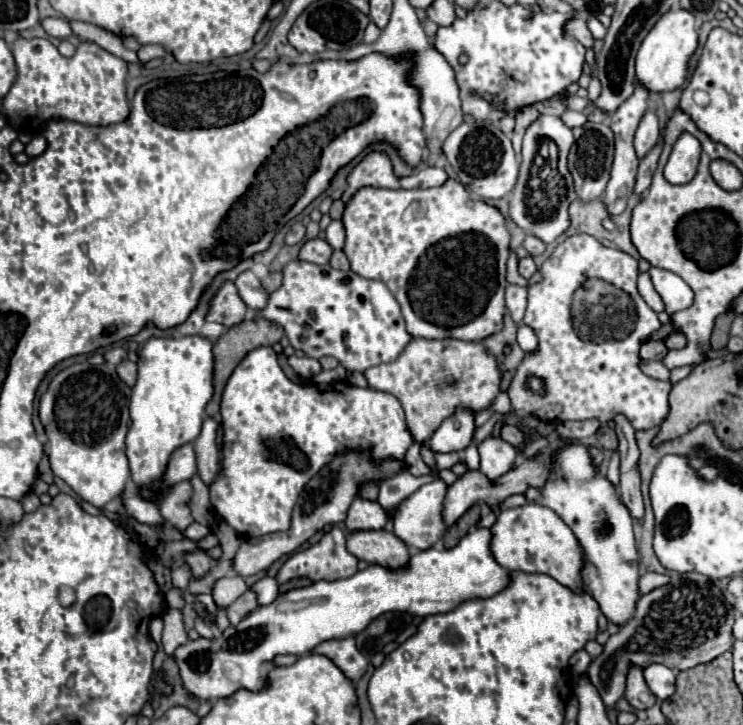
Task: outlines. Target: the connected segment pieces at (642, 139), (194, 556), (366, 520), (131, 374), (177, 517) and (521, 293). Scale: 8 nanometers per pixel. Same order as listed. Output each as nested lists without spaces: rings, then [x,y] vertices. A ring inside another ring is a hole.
[[[650,108],[640,124],[638,124],[638,130],[636,130],[636,136],[634,136],[634,148],[636,148],[636,154],[638,158],[644,158],[644,154],[656,144],[660,136],[660,124],[658,124],[658,116],[656,112]]]
[[[204,550],[184,554],[184,562],[190,566],[190,570],[192,570],[192,578],[194,578],[194,580],[204,578],[204,576],[210,572],[210,568],[212,568],[214,564],[218,564],[218,560],[210,558]]]
[[[360,496],[354,498],[348,518],[346,518],[346,530],[348,532],[358,532],[358,530],[382,530],[388,520],[388,514],[380,508],[378,502],[364,500]]]
[[[130,360],[120,362],[120,364],[116,366],[116,372],[118,372],[118,376],[120,376],[128,386],[134,386],[134,382],[136,382],[136,364],[134,364],[134,362],[130,362]]]
[[[182,480],[174,486],[174,490],[166,496],[166,500],[160,506],[162,518],[180,532],[194,522],[188,506],[190,496],[192,496],[192,484],[188,480]]]
[[[508,284],[506,286],[506,308],[516,324],[522,322],[524,310],[526,310],[526,288]]]

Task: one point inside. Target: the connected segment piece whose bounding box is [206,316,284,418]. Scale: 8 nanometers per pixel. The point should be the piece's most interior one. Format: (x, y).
(251, 334)

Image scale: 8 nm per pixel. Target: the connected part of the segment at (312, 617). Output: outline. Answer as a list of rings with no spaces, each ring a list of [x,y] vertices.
[[[474,528],[470,530],[454,548],[430,548],[424,552],[416,552],[410,558],[408,568],[404,570],[386,570],[382,566],[368,566],[362,572],[356,572],[350,578],[342,580],[318,580],[304,588],[294,588],[280,594],[270,606],[258,606],[248,616],[244,616],[236,626],[228,626],[226,630],[218,632],[216,638],[196,638],[188,640],[186,644],[178,646],[174,652],[174,660],[178,664],[180,680],[184,690],[198,698],[200,702],[214,702],[218,698],[228,698],[238,690],[262,692],[268,686],[268,676],[264,672],[266,664],[272,664],[276,656],[302,656],[312,652],[318,644],[326,640],[342,640],[362,632],[374,618],[384,612],[410,612],[416,616],[430,616],[440,612],[450,612],[462,602],[476,600],[476,598],[490,598],[508,586],[508,570],[496,564],[490,552],[490,530],[488,528]]]

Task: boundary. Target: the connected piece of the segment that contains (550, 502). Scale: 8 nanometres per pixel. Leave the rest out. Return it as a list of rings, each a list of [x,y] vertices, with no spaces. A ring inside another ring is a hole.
[[[564,446],[554,454],[554,474],[542,488],[542,504],[552,508],[574,532],[584,548],[586,564],[582,568],[584,584],[598,602],[608,622],[622,626],[634,616],[640,598],[640,554],[634,540],[634,520],[618,500],[614,486],[596,474],[586,446]]]

